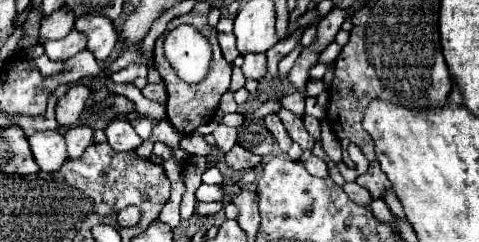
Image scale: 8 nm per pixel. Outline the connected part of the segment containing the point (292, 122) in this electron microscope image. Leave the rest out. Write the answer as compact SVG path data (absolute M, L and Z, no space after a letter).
M281 108L277 116L279 116L279 118L281 118L281 122L285 124L285 128L287 128L289 136L293 138L293 142L297 142L303 150L311 150L311 148L313 148L315 140L307 134L307 130L305 130L305 126L303 126L303 120L301 120L299 116L295 116L295 114L287 112L285 108Z

